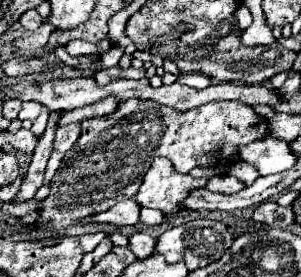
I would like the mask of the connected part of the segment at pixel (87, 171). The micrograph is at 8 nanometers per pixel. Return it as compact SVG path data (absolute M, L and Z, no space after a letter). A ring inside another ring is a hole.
M129 99L121 101L117 111L107 117L85 119L81 123L81 137L73 145L71 151L65 153L65 159L57 173L51 179L51 193L43 199L41 219L35 223L37 227L67 227L71 221L81 221L99 211L107 211L113 205L131 199L141 187L143 175L147 173L153 157L167 157L177 173L189 173L193 167L223 167L231 165L239 153L239 147L259 141L269 135L269 123L253 111L253 107L237 103L237 101L211 101L191 111L175 111L171 107L159 105L155 101Z

